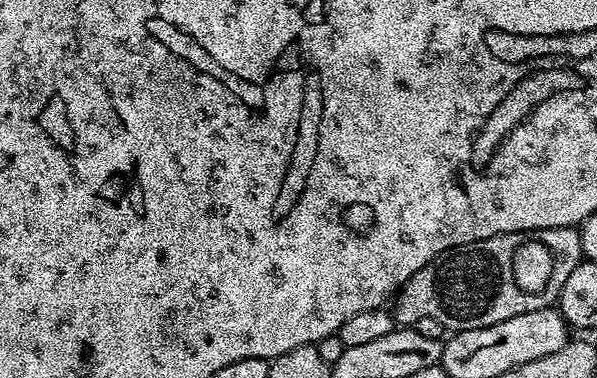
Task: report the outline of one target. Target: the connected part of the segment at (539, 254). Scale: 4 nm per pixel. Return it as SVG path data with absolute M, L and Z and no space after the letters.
M572 226L496 234L482 242L457 246L454 250L435 256L435 260L419 268L419 272L415 272L415 276L401 286L391 306L393 321L398 327L413 328L421 317L431 317L439 320L449 332L503 324L503 320L511 320L511 316L523 316L523 312L535 312L553 306L560 299L567 276L575 272L581 261L581 232Z

